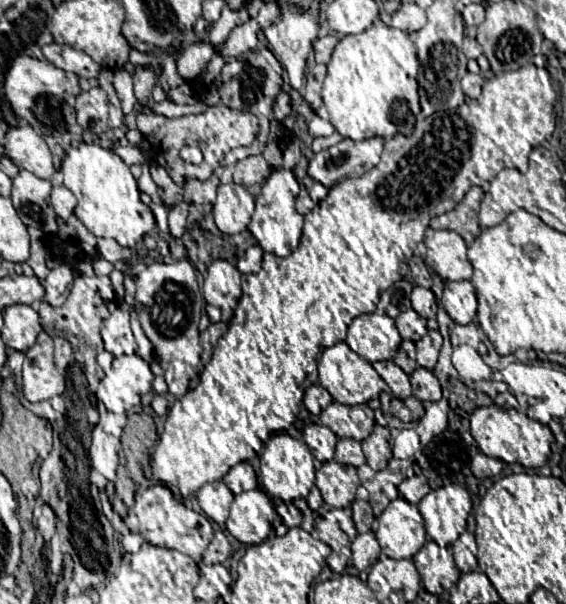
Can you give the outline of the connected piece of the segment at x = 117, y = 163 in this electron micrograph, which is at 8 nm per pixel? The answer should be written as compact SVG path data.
M80 143L78 147L68 147L62 157L60 171L64 175L64 185L76 195L78 205L74 209L76 217L84 223L96 237L116 239L122 247L134 249L146 233L155 227L155 218L148 205L140 201L140 191L130 167L110 149L96 143Z

